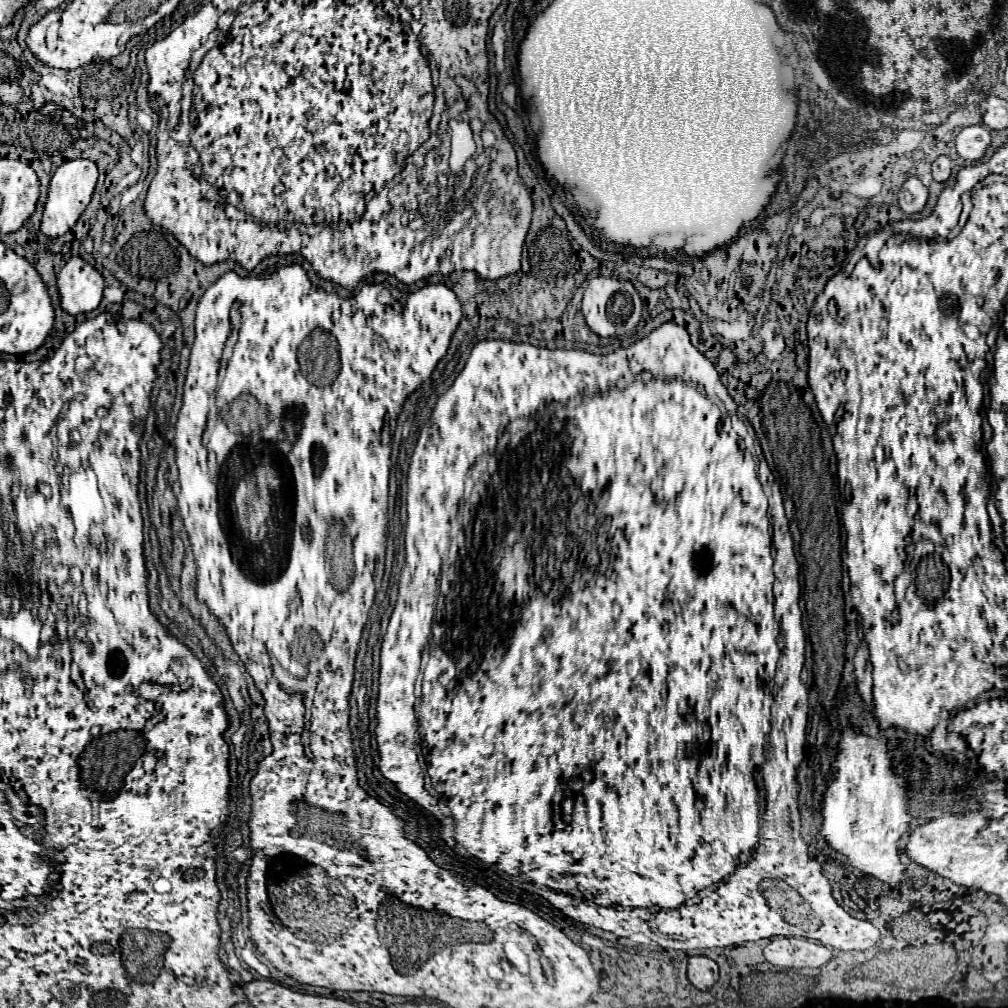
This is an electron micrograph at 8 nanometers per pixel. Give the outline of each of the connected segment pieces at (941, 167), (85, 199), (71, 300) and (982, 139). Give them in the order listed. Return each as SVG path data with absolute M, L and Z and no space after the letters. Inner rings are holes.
M940 156L934 164L932 164L932 176L936 182L946 182L950 178L952 166L950 166L950 158L948 156Z
M76 158L76 160L64 162L52 176L50 190L48 190L48 202L44 206L44 218L42 218L40 230L50 238L66 234L76 224L76 220L82 216L86 206L90 204L96 182L98 182L98 168L92 160Z
M72 256L58 274L62 308L68 314L86 314L98 308L104 290L102 274L80 256Z
M968 126L956 138L956 150L964 160L980 160L990 146L990 130L986 126Z

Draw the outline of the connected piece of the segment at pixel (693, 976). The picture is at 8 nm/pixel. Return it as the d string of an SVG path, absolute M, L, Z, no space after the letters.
M692 956L688 960L688 980L698 990L710 990L718 980L718 964L706 956Z

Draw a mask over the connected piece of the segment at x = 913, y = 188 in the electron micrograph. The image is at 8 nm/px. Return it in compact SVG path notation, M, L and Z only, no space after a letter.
M908 178L898 194L898 204L906 214L916 214L926 206L928 188L918 178Z

